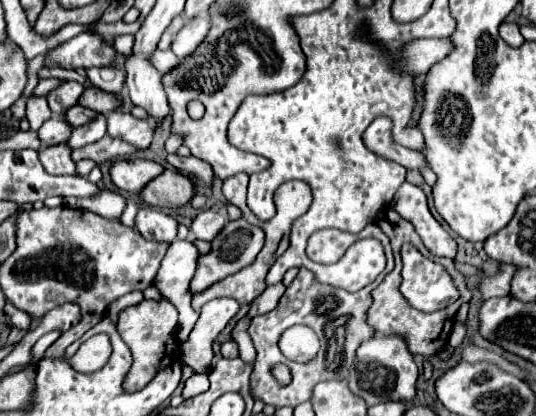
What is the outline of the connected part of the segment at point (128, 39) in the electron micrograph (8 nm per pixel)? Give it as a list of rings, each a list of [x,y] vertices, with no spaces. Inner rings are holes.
[[[125,34],[125,36],[115,38],[115,48],[117,48],[119,54],[123,54],[123,56],[131,56],[131,44],[133,44],[133,42],[135,42],[135,36]]]

